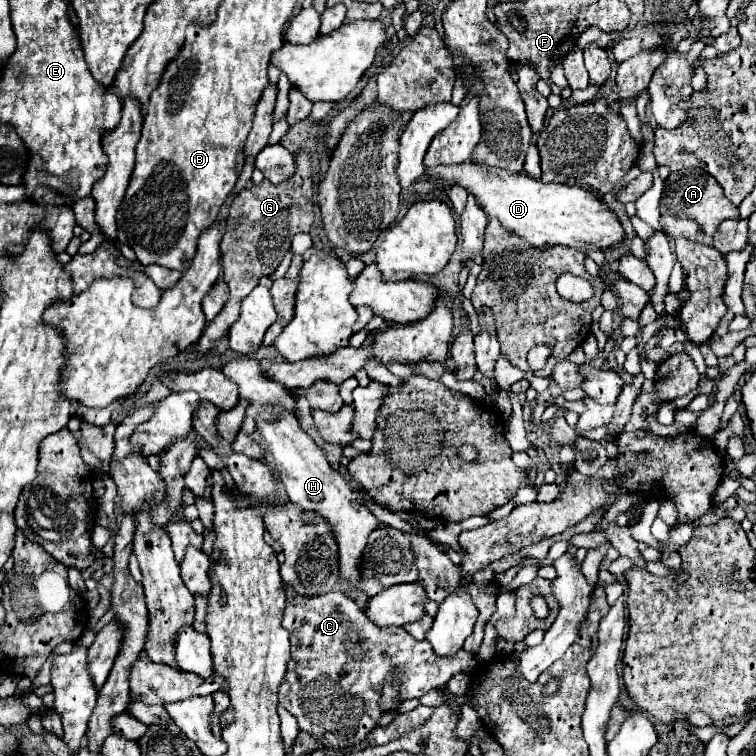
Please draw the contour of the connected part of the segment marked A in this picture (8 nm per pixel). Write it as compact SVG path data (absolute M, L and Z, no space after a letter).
M699 167L675 171L665 179L661 213L673 215L673 217L679 217L679 219L693 219L703 227L705 233L715 233L715 229L719 227L721 221L739 217L739 209L725 197L723 187L717 183L717 179L711 177L705 169L699 169Z

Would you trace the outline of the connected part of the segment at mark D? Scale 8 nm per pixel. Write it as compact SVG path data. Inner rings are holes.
M465 161L459 165L441 165L425 171L431 179L441 179L451 185L461 185L467 189L489 219L497 219L501 227L515 233L533 247L543 245L595 245L597 249L607 249L623 239L623 227L617 217L605 207L605 203L583 187L569 187L563 183L543 183L525 173L511 173L499 167L489 167L475 161Z

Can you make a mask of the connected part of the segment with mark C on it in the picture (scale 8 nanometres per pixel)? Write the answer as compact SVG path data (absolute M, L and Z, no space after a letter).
M291 585L283 587L287 593L283 627L289 631L291 639L291 661L279 689L279 703L297 719L299 729L311 733L329 749L343 749L355 745L357 741L363 741L363 737L375 727L375 723L383 715L383 709L379 709L379 701L389 675L401 675L393 677L393 683L399 687L399 701L405 701L417 699L431 689L443 687L459 671L473 673L477 667L477 659L465 649L461 649L453 657L439 657L427 641L413 639L403 627L373 625L359 609L359 605L341 591L325 593L319 597L299 597L297 593L293 593Z

